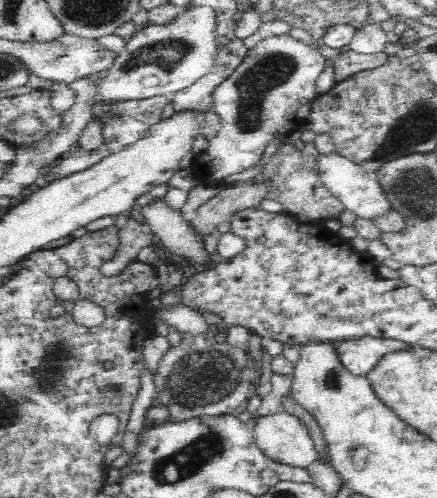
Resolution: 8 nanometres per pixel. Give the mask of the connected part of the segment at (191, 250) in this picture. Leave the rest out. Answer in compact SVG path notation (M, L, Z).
M163 200L145 206L142 214L153 236L159 238L171 253L183 255L192 263L209 262L211 256L203 243L199 243L193 230L188 228L188 217L181 212L171 212Z

